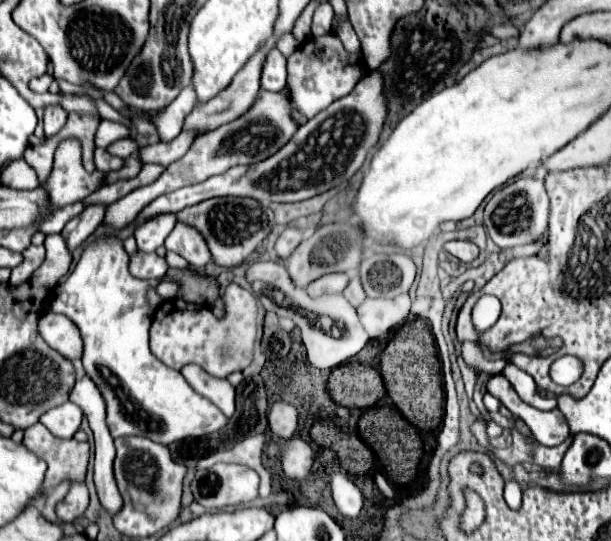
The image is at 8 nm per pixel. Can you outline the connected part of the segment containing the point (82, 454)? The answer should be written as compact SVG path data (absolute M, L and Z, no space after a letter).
M36 423L24 431L22 441L34 455L48 463L44 493L56 487L62 479L82 481L88 465L88 443L78 443L76 439L58 439L42 423Z

